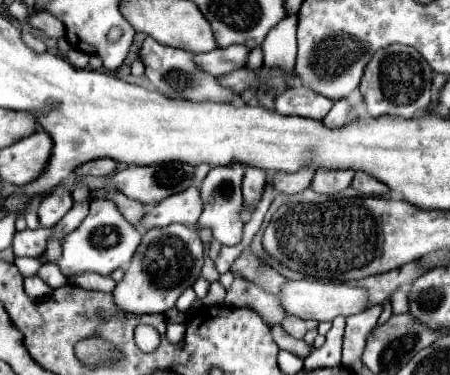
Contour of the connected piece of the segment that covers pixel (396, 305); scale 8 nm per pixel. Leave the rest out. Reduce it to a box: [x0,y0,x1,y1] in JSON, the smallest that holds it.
[391,289,407,313]

